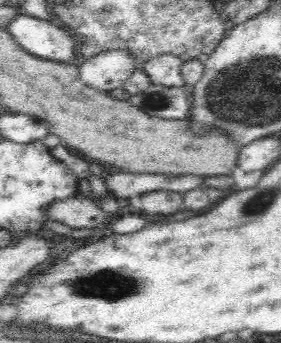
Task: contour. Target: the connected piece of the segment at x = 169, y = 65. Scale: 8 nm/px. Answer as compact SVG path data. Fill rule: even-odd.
M160 55L149 60L143 71L150 77L151 84L166 87L182 87L185 84L181 75L183 60L174 55Z

